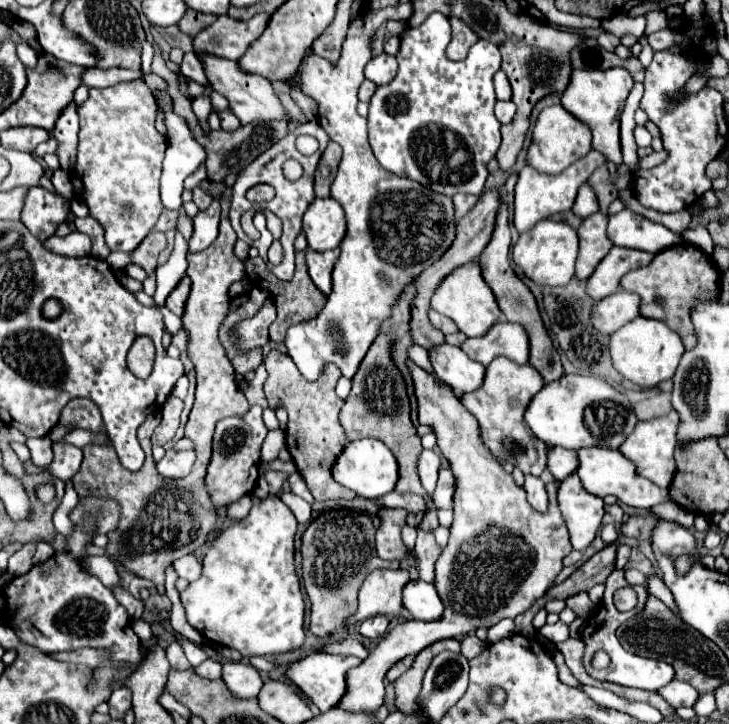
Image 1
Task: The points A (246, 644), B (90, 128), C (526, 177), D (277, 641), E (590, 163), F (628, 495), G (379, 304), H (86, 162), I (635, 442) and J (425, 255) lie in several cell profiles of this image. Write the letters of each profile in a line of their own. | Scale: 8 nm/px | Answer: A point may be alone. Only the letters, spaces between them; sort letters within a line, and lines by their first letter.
A D
B H
C E
F
G J
I

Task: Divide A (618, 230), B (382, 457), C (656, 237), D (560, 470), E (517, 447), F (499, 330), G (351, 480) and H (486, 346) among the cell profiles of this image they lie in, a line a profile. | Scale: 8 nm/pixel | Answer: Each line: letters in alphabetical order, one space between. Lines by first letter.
A C
B G
D
E
F H

